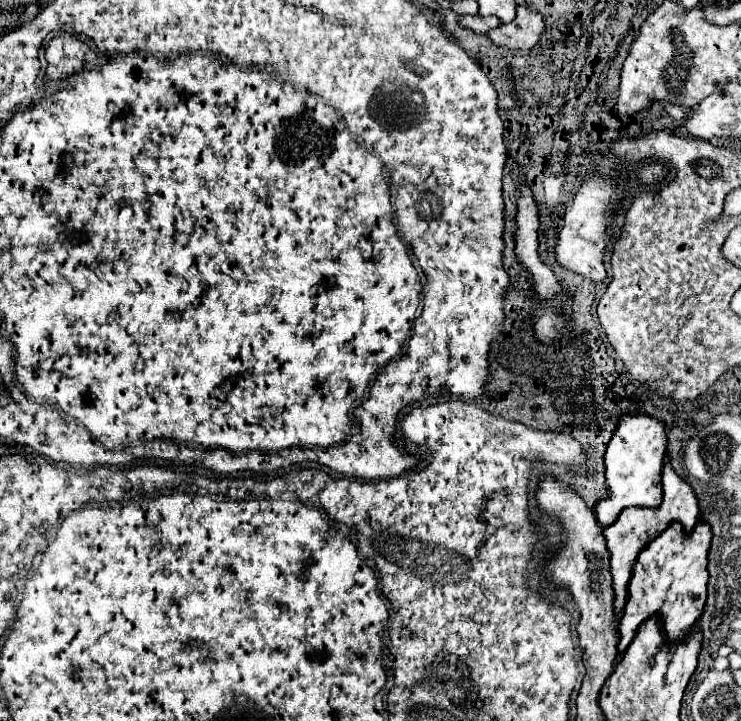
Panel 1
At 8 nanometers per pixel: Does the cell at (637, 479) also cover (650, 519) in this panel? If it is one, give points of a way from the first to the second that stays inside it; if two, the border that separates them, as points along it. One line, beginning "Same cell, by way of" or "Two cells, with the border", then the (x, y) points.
Two cells, with the border (603, 529), (607, 528), (613, 521), (616, 521), (620, 512), (626, 508), (654, 509), (660, 506), (663, 498), (661, 473), (665, 459)

